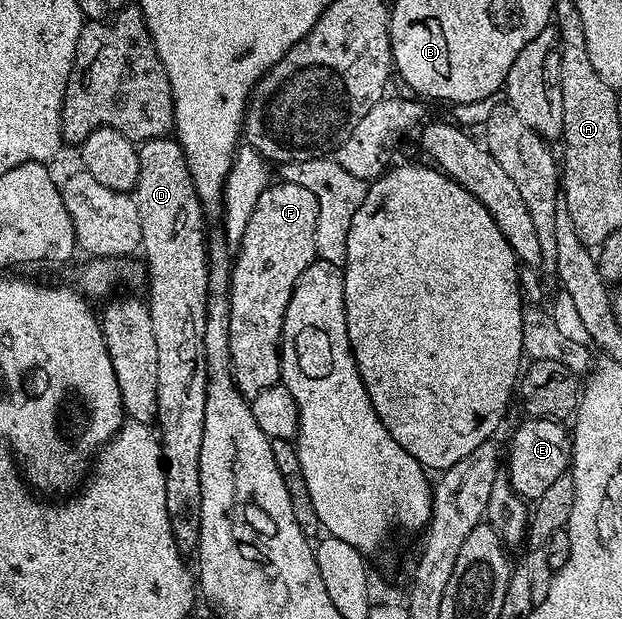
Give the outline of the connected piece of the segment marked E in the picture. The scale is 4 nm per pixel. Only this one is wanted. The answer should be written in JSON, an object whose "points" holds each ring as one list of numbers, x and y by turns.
{"points":[[536,417,527,422,511,437,511,454,505,457,505,473,509,483,520,497,534,503,556,479,568,472,571,464,572,438,562,429,558,420]]}

